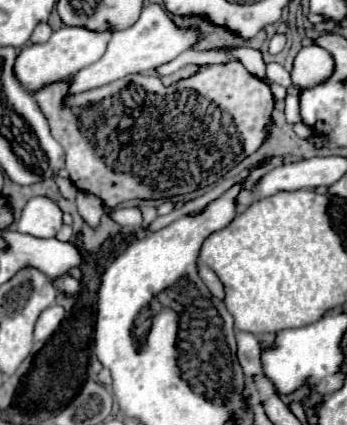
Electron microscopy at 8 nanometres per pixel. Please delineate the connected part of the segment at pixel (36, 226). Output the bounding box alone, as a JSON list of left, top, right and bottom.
[17,197,63,239]

